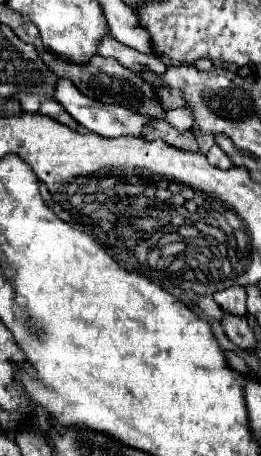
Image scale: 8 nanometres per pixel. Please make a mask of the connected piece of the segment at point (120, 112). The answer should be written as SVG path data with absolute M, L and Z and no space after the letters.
M60 78L58 80L58 86L56 86L56 92L54 92L54 98L66 108L66 112L78 122L82 124L86 130L90 132L96 132L104 138L118 138L118 136L142 136L142 130L144 130L144 124L150 120L148 116L142 116L142 114L136 114L120 104L104 104L104 102L98 102L98 100L92 100L84 94L78 92L78 88L66 80L66 78Z

